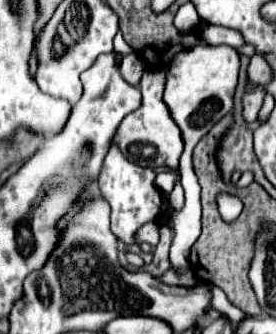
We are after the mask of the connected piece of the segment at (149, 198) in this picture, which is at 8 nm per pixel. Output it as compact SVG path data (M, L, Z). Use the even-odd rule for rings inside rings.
M117 146L109 148L103 168L99 172L97 184L99 184L101 196L111 206L111 232L125 246L137 244L137 240L135 240L137 230L147 222L155 222L163 214L161 190L155 188L155 170L131 164L129 160L125 160L125 156L119 152Z

